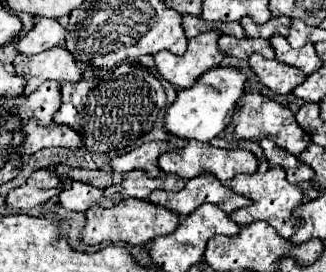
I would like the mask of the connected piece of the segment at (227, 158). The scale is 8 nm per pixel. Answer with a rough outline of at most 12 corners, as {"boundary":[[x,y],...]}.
{"boundary":[[189,141],[159,157],[163,173],[193,179],[211,173],[227,183],[255,173],[247,149]]}

